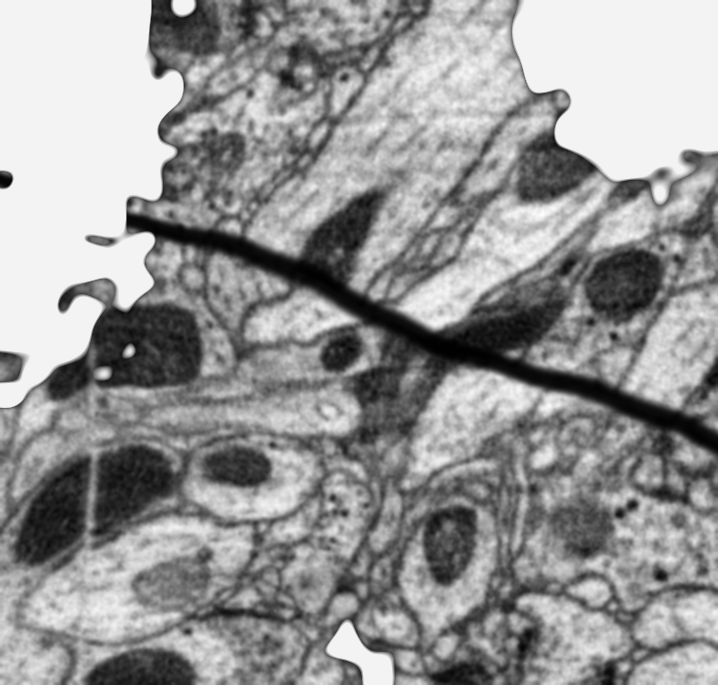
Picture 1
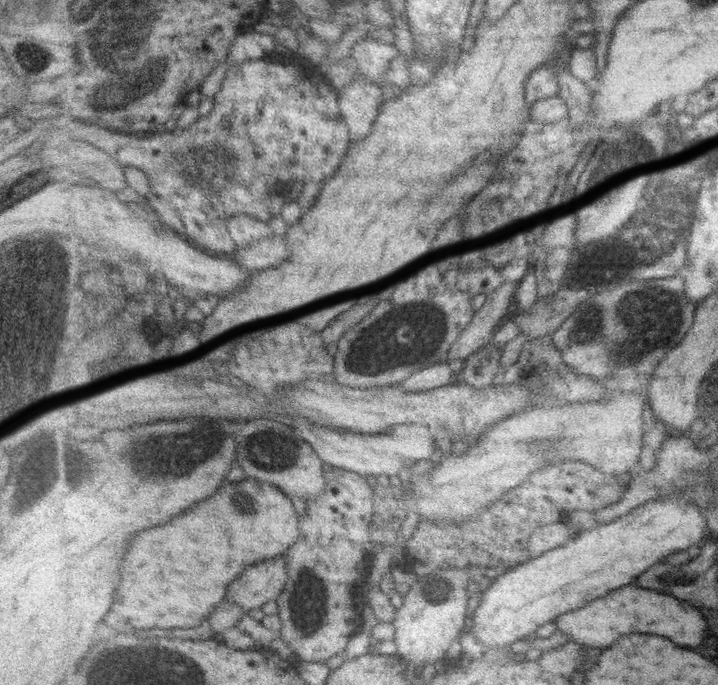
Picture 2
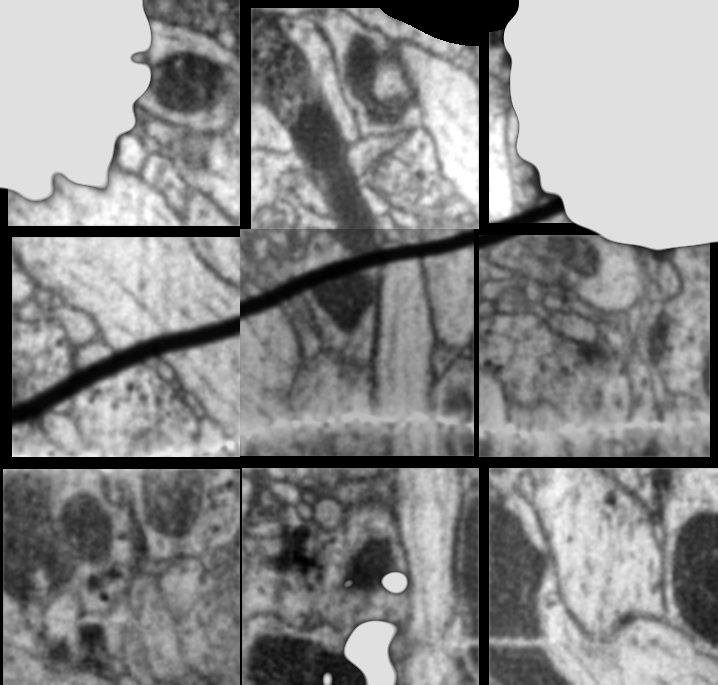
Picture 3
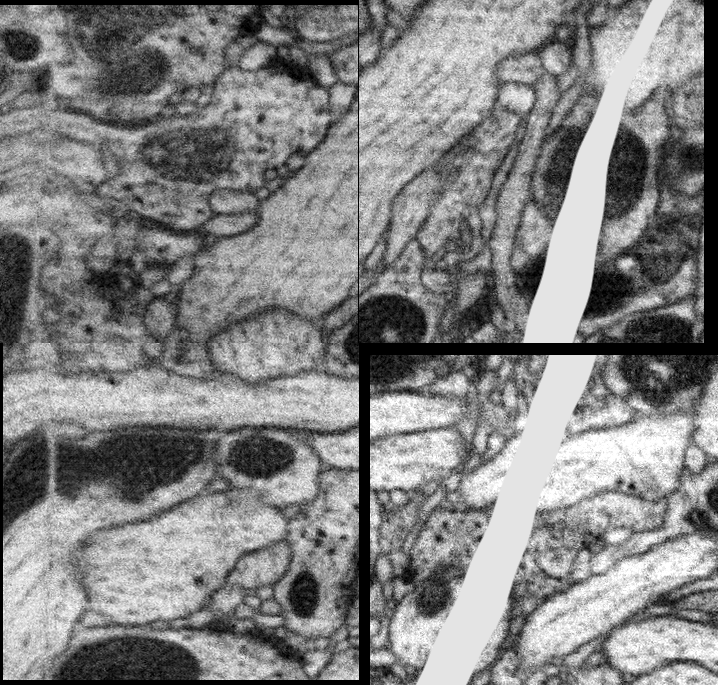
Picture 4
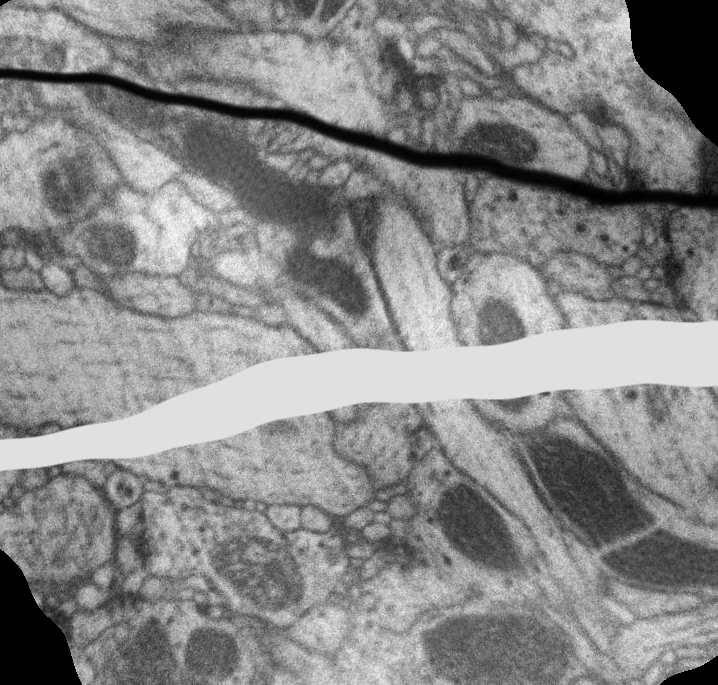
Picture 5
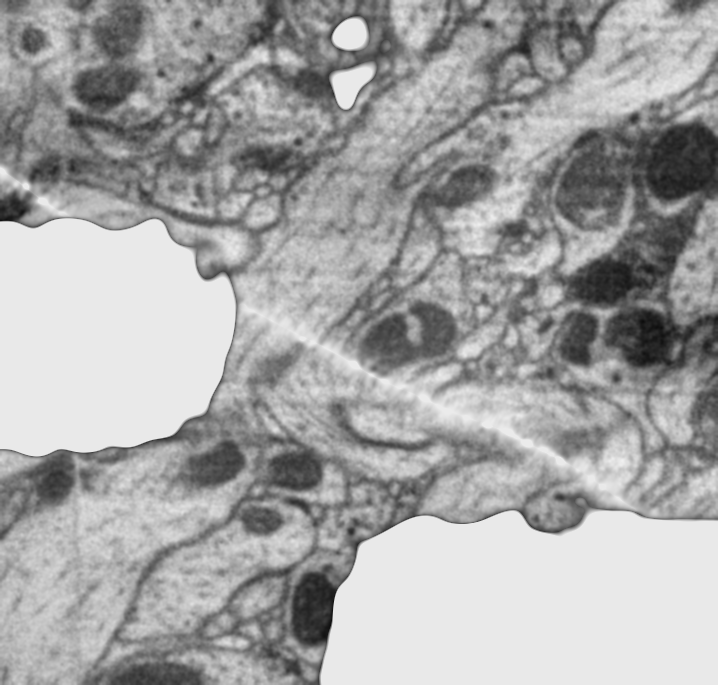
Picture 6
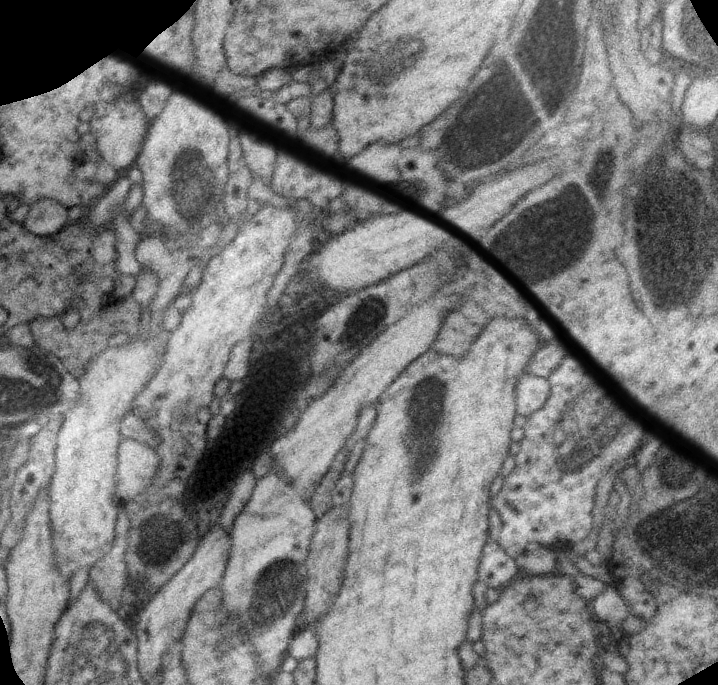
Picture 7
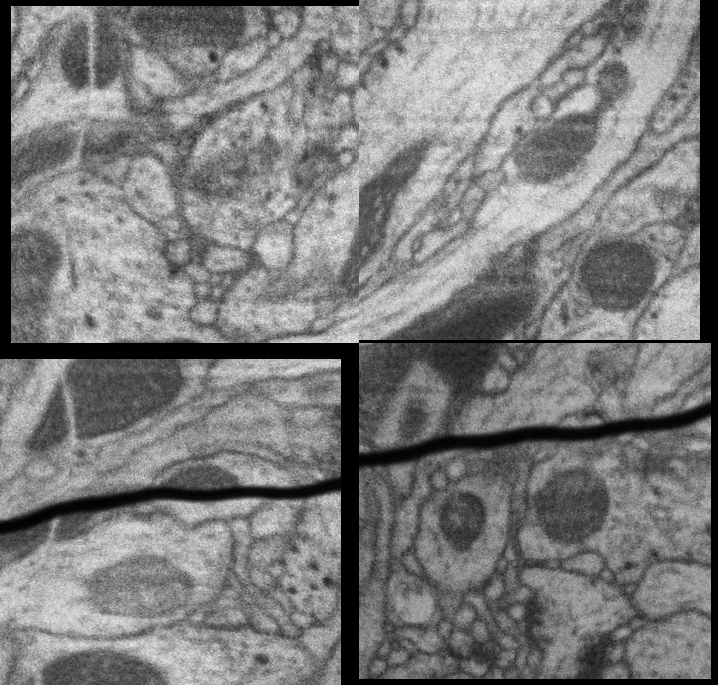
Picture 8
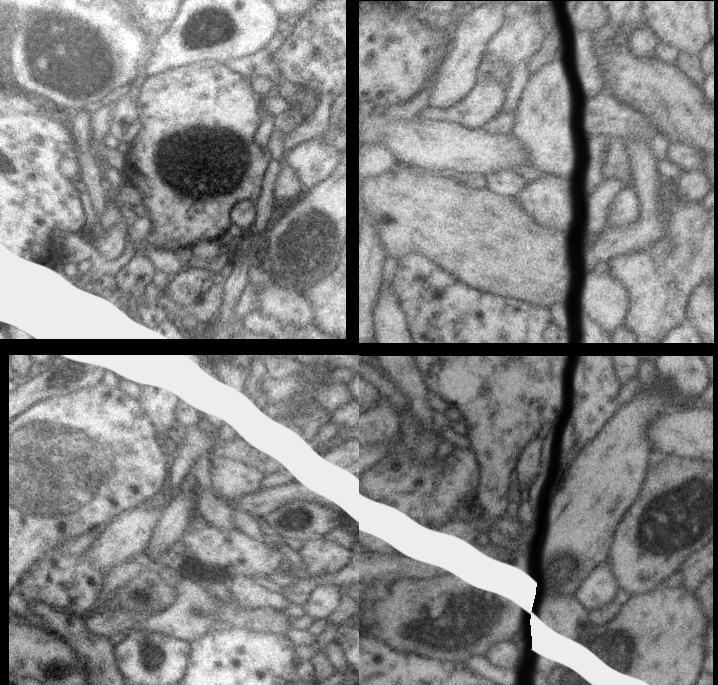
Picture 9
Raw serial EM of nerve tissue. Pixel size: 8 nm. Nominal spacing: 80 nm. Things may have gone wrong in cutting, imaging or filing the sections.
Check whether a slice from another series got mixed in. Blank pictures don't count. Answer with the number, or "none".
9

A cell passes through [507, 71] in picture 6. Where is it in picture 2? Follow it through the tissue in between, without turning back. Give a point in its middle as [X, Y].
[544, 83]

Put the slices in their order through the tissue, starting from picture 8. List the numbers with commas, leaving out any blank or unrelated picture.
8, 1, 7, 5, 3, 4, 2, 6

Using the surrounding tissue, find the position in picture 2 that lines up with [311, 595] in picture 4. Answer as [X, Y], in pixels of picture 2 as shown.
[316, 604]

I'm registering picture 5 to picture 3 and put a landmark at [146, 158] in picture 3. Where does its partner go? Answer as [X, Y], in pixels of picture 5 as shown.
[78, 278]

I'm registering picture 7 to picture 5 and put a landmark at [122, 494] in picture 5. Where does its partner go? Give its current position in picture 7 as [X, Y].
[502, 572]

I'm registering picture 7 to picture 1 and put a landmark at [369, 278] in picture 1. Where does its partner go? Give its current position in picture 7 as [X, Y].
[375, 448]

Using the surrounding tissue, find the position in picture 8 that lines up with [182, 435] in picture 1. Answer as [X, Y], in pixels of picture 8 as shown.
[155, 467]

